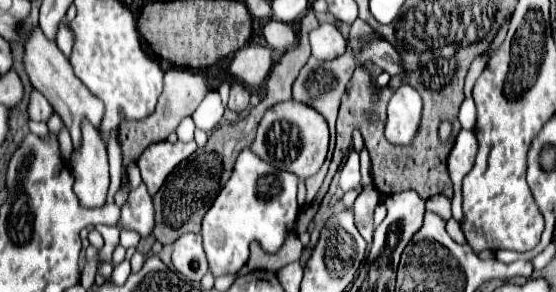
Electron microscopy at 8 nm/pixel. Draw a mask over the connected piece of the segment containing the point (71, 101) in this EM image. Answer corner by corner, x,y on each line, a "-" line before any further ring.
36,28
26,40
24,64
26,64
26,72
28,72
32,86
46,96
46,100
52,104
54,112
62,118
64,126
68,128
74,148
80,148
84,120
88,120
98,132
102,132
100,124
102,124
102,116
104,116
104,104
100,104
100,100
96,96
92,96
92,92
76,78
68,58
58,50
56,42
52,42
52,40
48,42
48,38
40,32
40,28

